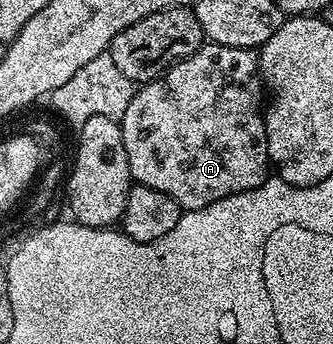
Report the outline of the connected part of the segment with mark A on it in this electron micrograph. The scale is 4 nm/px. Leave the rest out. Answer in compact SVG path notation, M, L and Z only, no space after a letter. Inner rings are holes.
M202 44L195 55L175 63L155 80L144 82L136 90L119 124L130 178L136 184L155 187L155 191L171 195L182 211L202 209L227 195L251 191L270 176L261 62L254 50Z

